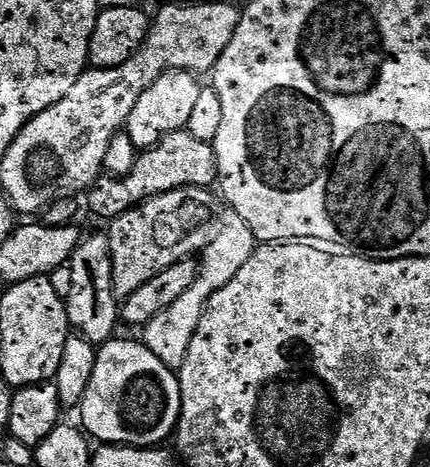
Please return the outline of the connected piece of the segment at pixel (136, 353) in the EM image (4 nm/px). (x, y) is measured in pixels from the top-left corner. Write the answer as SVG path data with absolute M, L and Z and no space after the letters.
M112 339L98 346L93 375L83 396L83 403L77 409L77 413L83 416L82 428L88 438L96 437L103 445L129 445L132 449L162 446L167 443L163 441L169 440L170 437L172 440L183 411L179 374L165 363L161 363L161 359L157 359L157 355L153 355L153 351L149 351L147 346L138 340L119 340Z

